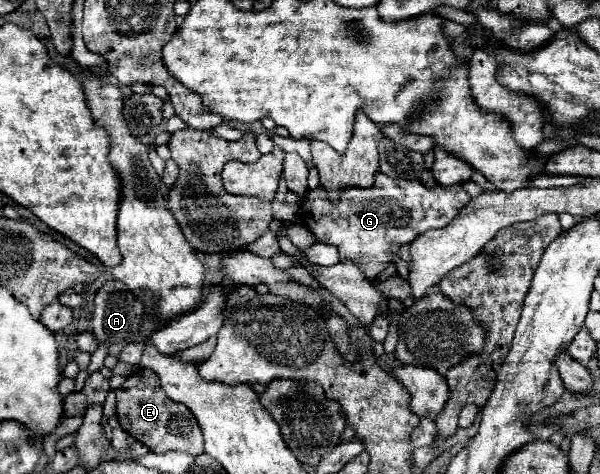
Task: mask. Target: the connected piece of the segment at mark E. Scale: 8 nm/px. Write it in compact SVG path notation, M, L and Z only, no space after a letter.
M140 368L130 374L122 388L116 390L116 416L120 426L132 434L138 442L148 446L152 452L168 452L168 450L182 450L192 456L204 452L202 432L198 422L194 420L192 412L178 402L172 402L160 388L158 376L148 368Z

